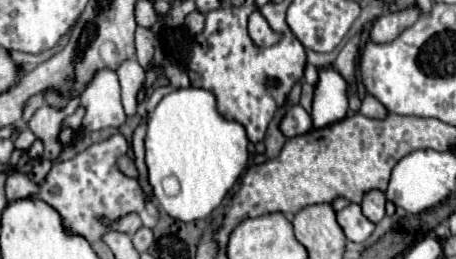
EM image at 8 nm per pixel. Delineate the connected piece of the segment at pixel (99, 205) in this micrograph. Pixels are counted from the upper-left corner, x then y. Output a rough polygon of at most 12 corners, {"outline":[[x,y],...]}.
{"outline":[[113,138],[53,164],[41,198],[89,242],[145,208]]}

